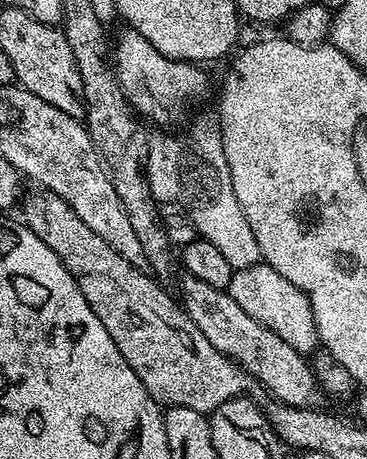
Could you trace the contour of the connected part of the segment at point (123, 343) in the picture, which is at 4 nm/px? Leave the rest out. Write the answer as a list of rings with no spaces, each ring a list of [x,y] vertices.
[[[43,190],[37,193],[23,201],[23,223],[38,234],[38,238],[58,254],[66,270],[70,270],[86,302],[114,338],[119,353],[130,362],[130,370],[138,374],[142,386],[146,386],[157,404],[168,408],[186,406],[211,414],[222,402],[249,391],[249,377],[228,356],[206,342],[206,334],[198,330],[191,316],[175,299],[172,301],[170,293],[159,288],[161,285],[147,271],[140,272],[144,270],[110,250],[62,198]]]

